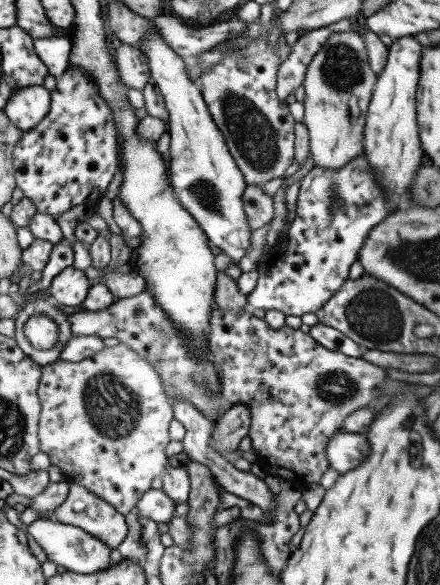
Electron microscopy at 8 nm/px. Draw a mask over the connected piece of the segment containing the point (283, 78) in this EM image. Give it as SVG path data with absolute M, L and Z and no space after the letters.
M343 18L331 25L311 29L301 34L289 49L285 60L277 68L275 93L280 103L287 104L285 97L293 89L302 85L307 64L312 60L320 45L325 44L324 41L330 33L360 27L361 22L360 18L358 20Z

